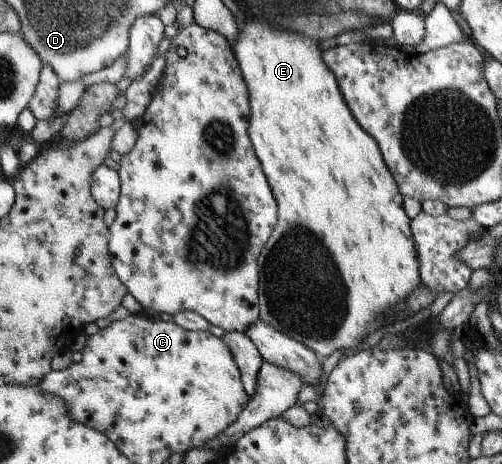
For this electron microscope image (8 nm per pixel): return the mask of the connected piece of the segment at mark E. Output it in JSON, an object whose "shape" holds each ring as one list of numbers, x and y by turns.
{"shape":[[268,16,251,17,238,29,236,41,231,47,236,58,241,76,248,92,250,115,248,116,248,137,255,156,262,168,265,180,271,189,276,202,276,223,267,242,258,254,258,318,264,324,272,326,282,335,288,336,311,349,319,358,329,356,334,350,355,348,363,342,363,338,386,324,386,316,390,309,400,310,404,300,420,285,416,250,410,231,410,218,402,207,403,197,385,166,379,147,357,123,349,112,339,92,335,77,323,64,320,57,322,44,311,37,291,33,278,25,271,25]]}

